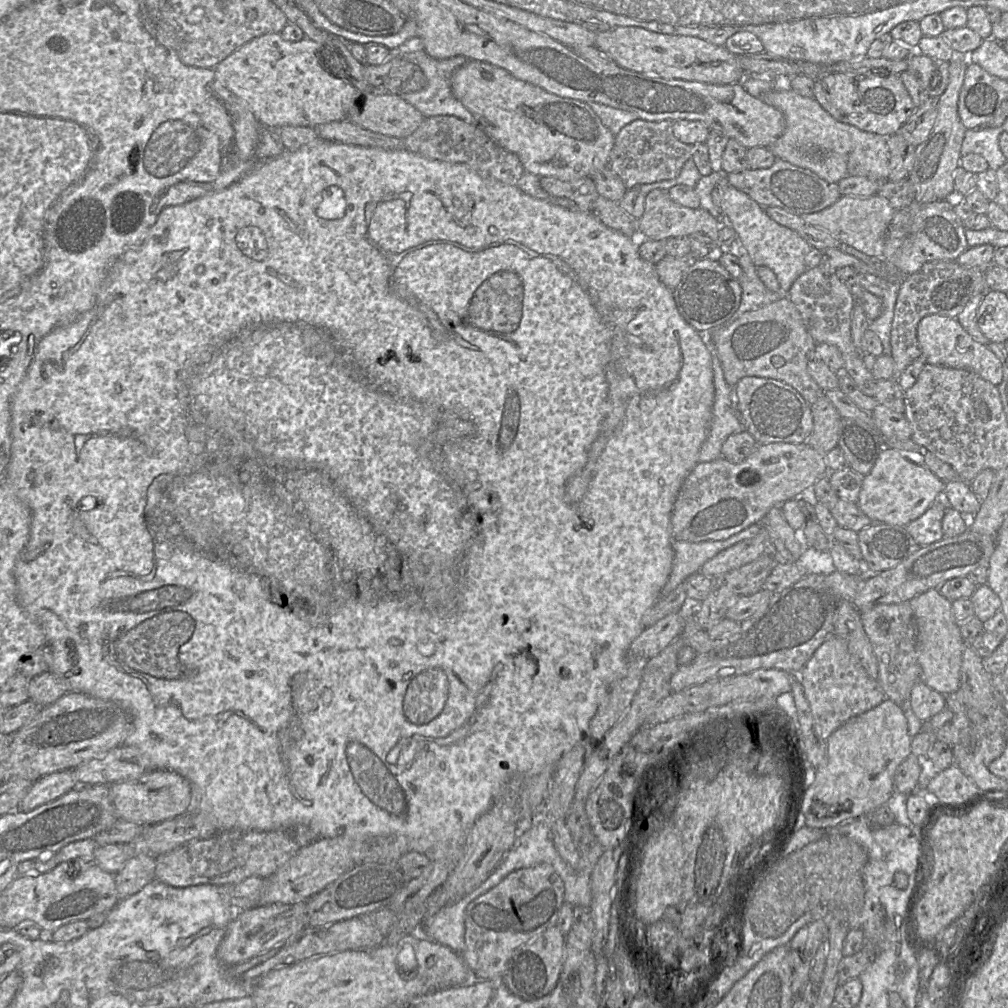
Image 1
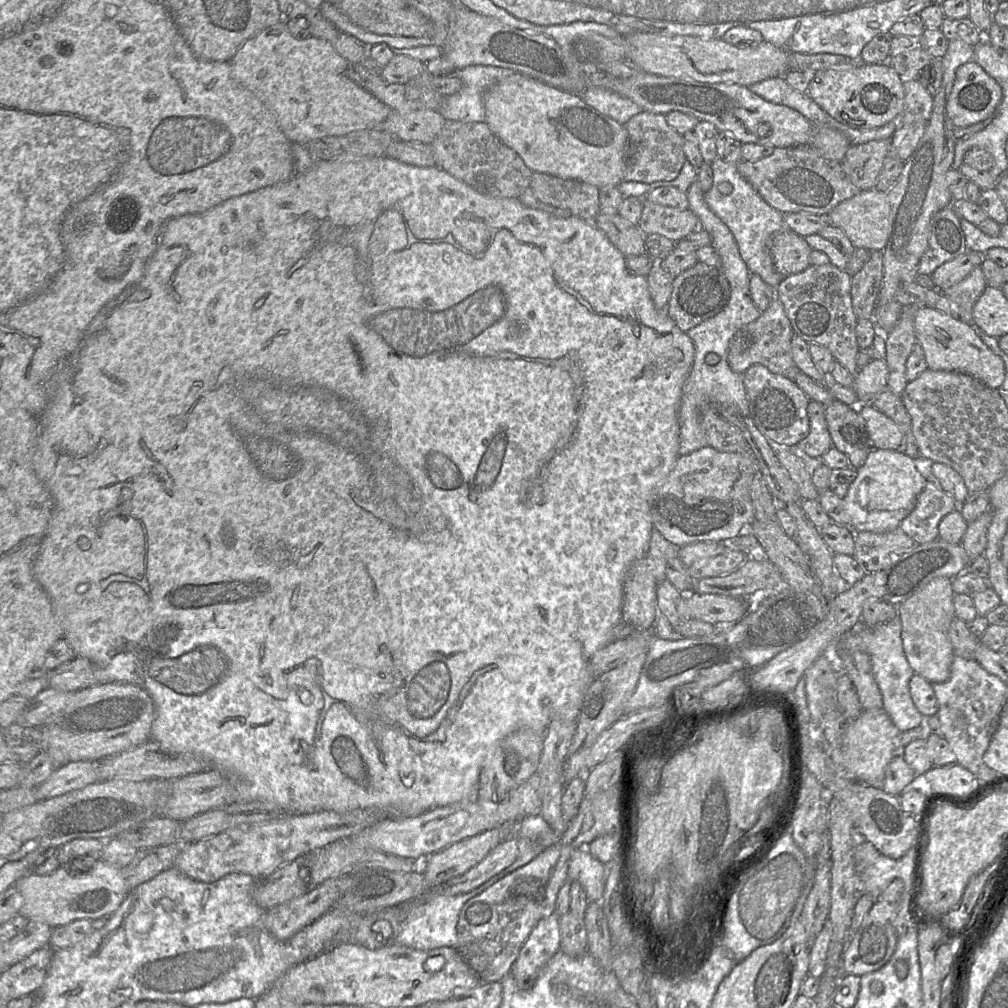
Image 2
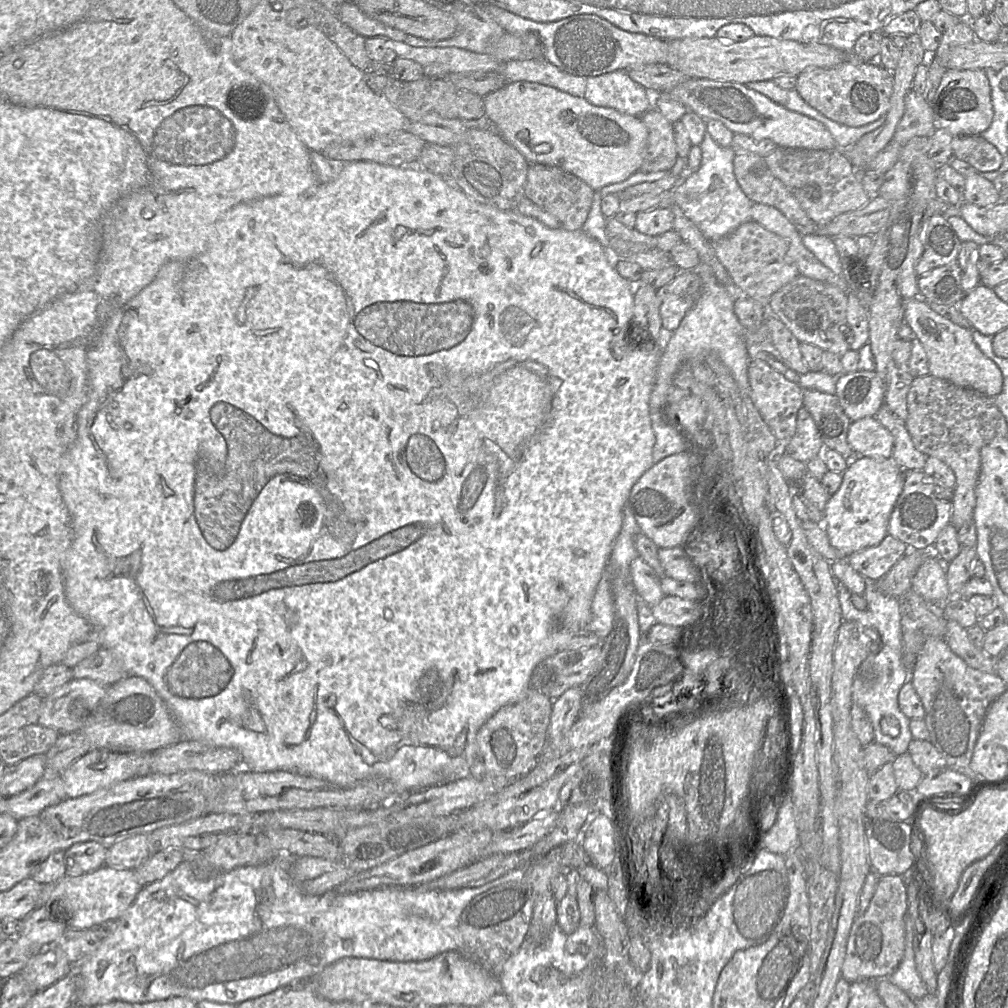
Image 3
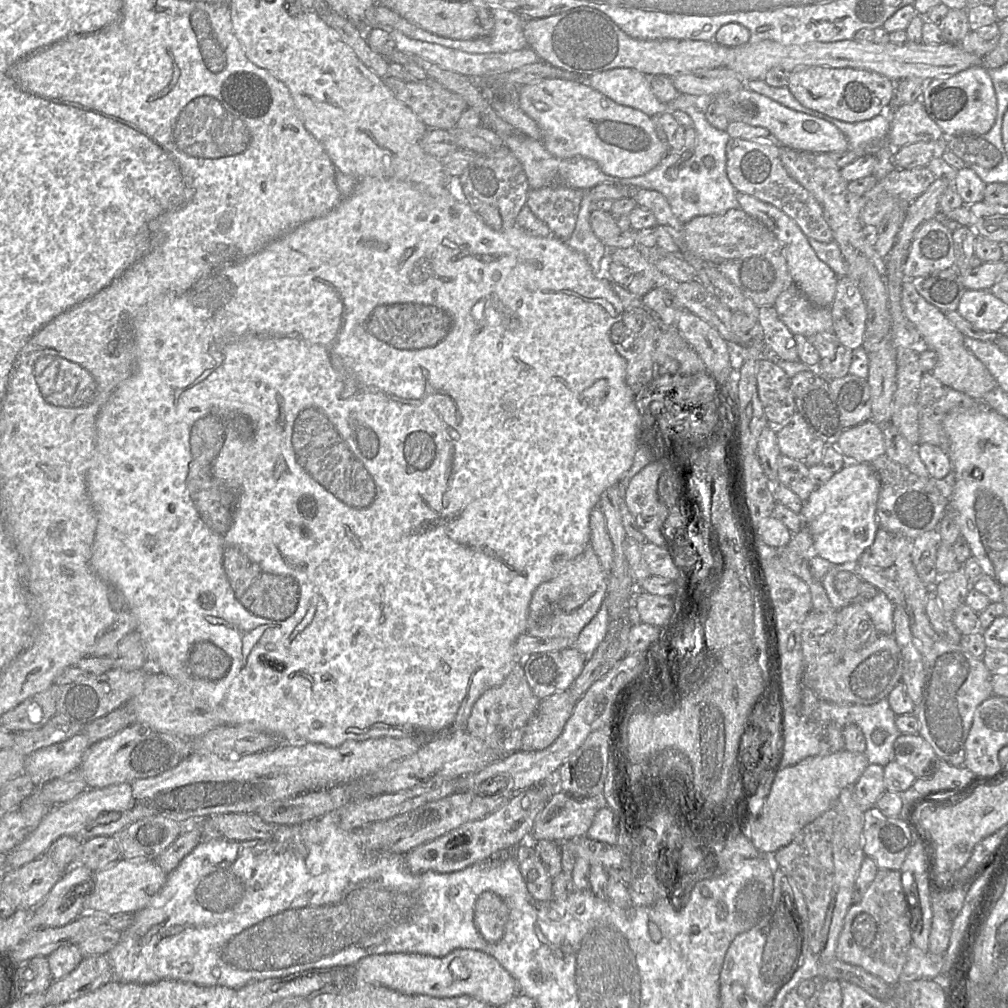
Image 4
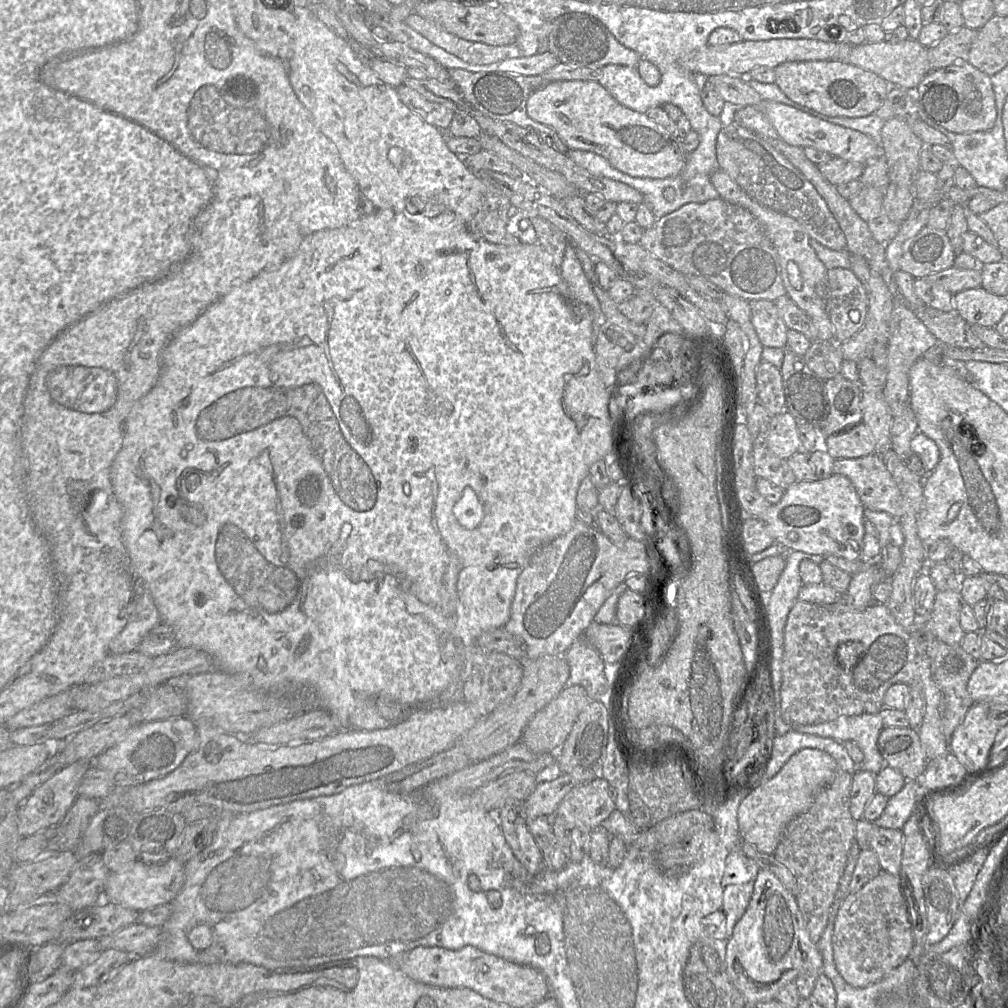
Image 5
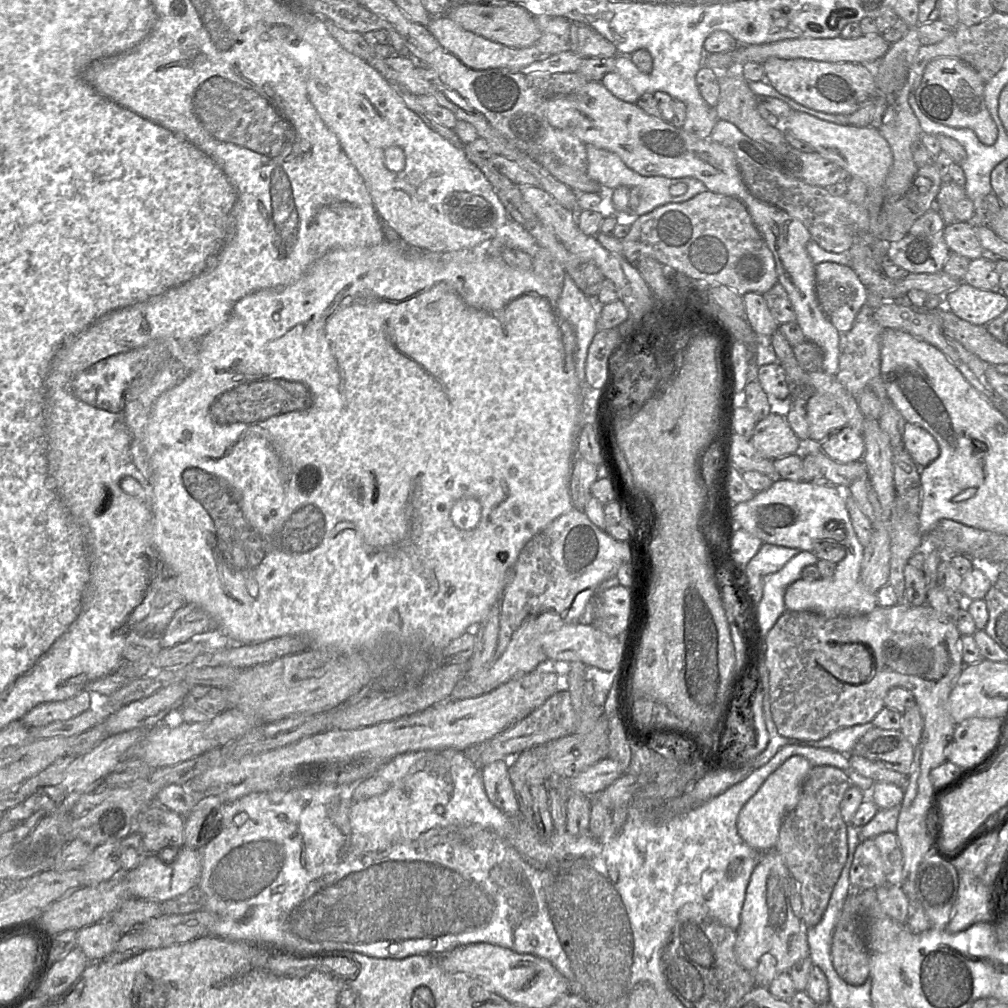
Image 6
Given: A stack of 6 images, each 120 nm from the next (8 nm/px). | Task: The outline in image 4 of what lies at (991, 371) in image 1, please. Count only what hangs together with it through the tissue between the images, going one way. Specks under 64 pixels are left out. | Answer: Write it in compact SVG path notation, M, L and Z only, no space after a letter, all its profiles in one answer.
M905 279L902 284L902 307L905 316L921 337L920 347L930 348L937 353L938 361L932 371L935 378L947 387L981 400L988 392L997 387L997 382L989 370L965 347L965 336L949 322L945 313L928 303L916 291L912 279Z

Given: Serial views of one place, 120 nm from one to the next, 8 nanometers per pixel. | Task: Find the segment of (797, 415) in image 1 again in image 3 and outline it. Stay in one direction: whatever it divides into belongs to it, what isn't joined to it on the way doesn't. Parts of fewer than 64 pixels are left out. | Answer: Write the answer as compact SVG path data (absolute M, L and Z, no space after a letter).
M753 359L748 366L751 399L775 435L779 443L785 443L796 432L797 413L803 406L803 391L798 383L788 380L783 374L773 369L766 362Z

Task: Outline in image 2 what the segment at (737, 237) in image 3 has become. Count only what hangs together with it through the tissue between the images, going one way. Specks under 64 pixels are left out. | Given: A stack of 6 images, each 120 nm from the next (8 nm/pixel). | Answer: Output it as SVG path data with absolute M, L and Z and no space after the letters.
M788 228L771 237L769 250L775 268L783 276L800 273L810 266L809 256L813 249L807 244L804 237Z

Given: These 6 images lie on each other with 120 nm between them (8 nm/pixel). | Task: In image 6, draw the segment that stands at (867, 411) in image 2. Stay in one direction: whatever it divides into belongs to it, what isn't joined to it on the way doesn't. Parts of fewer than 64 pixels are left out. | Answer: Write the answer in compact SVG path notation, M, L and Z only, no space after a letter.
M846 426L821 443L821 451L839 463L861 460L865 446L862 434Z

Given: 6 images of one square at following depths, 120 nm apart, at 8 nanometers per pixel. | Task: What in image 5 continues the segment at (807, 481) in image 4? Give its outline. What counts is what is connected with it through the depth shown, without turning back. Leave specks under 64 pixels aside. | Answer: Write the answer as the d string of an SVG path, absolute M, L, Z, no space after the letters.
M754 446L753 467L757 478L764 478L783 490L797 482L787 459L779 458L766 446Z

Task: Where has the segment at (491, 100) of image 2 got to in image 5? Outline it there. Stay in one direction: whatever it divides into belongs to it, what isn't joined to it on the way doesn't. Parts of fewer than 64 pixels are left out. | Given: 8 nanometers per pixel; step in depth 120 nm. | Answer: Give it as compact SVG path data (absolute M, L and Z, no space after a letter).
M562 80L556 82L549 82L545 86L534 91L528 97L526 102L526 112L527 115L534 121L543 123L544 125L551 127L569 149L594 152L606 158L608 162L617 170L626 173L632 177L666 178L677 176L685 167L686 155L689 154L686 153L686 151L684 150L681 139L679 139L678 137L673 137L670 134L668 134L664 129L659 127L659 125L655 121L649 118L646 113L634 111L620 104L599 82L583 80Z

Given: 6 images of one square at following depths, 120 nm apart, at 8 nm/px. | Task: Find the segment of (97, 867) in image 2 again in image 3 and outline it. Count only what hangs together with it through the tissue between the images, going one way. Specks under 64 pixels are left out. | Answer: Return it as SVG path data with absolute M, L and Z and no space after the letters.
M104 865L79 876L68 876L46 887L46 901L59 899L69 902L69 928L88 929L108 919L118 917L133 903L143 885L138 881L134 869L116 869Z

